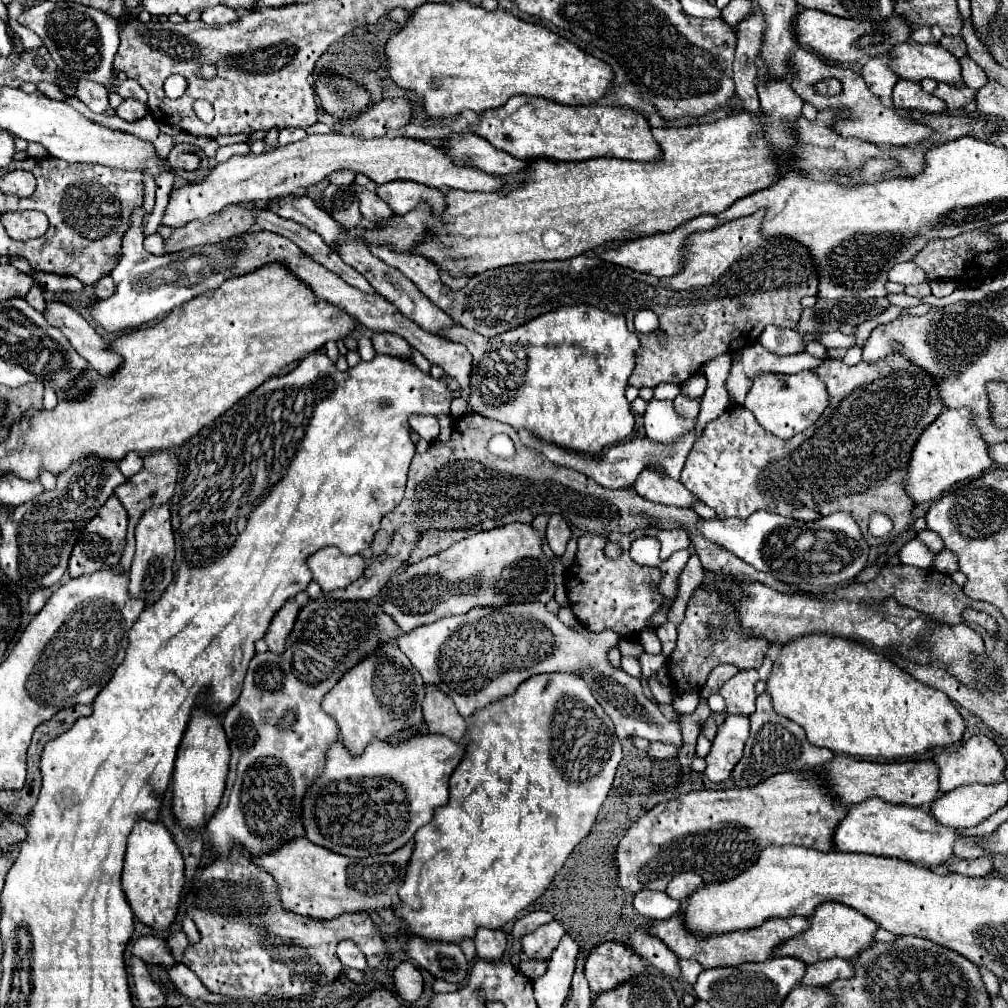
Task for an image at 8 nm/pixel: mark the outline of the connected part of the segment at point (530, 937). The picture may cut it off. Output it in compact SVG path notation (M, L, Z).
M550 921L538 927L534 933L528 933L522 937L522 951L530 959L550 959L564 931L566 929L558 921Z

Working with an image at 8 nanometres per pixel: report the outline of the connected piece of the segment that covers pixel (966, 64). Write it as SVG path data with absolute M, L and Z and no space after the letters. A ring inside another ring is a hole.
M964 55L959 61L962 67L962 77L964 82L968 83L968 87L979 90L987 83L987 75L970 56Z

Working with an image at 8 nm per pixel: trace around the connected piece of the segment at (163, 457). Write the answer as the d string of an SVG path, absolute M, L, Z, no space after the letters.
M156 451L152 455L144 457L144 467L140 473L136 473L134 477L126 479L124 485L120 485L116 489L116 495L120 499L120 503L124 505L126 513L128 513L128 535L126 535L126 549L124 555L120 557L120 569L124 573L130 571L130 563L134 557L134 527L140 519L140 515L150 509L150 507L158 507L162 503L168 503L170 497L174 495L174 487L176 487L176 477L178 477L178 459L174 455L174 451Z

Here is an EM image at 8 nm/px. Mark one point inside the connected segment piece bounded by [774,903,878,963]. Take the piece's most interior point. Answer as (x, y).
(837, 930)

